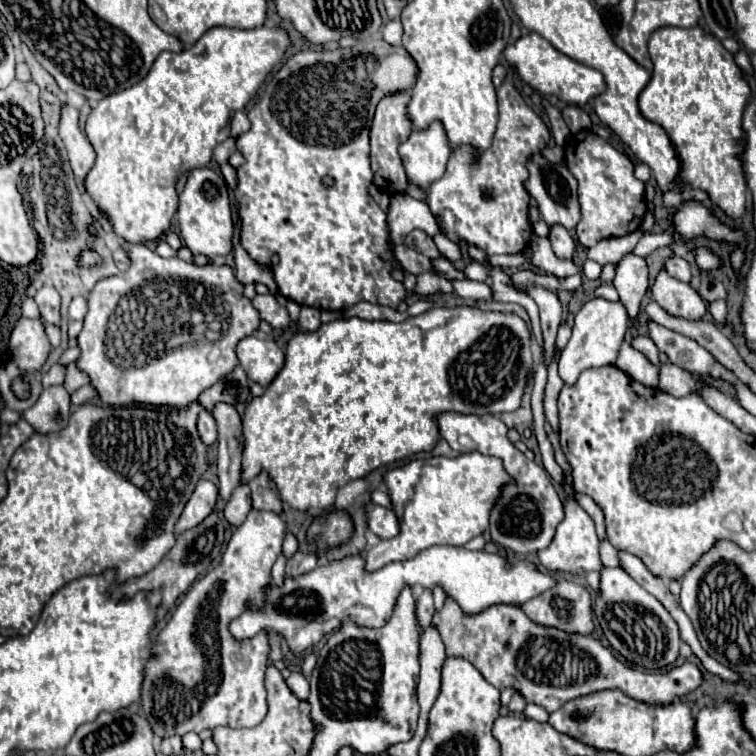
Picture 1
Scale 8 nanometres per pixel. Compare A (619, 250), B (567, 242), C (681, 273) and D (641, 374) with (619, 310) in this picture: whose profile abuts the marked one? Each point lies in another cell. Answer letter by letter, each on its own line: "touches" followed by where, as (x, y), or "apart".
A: apart
B: apart
C: apart
D: touches (617, 354)

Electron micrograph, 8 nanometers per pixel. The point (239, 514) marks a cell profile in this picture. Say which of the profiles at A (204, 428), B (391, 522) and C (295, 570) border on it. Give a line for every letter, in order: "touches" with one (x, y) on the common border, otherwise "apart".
A: apart
B: apart
C: apart

